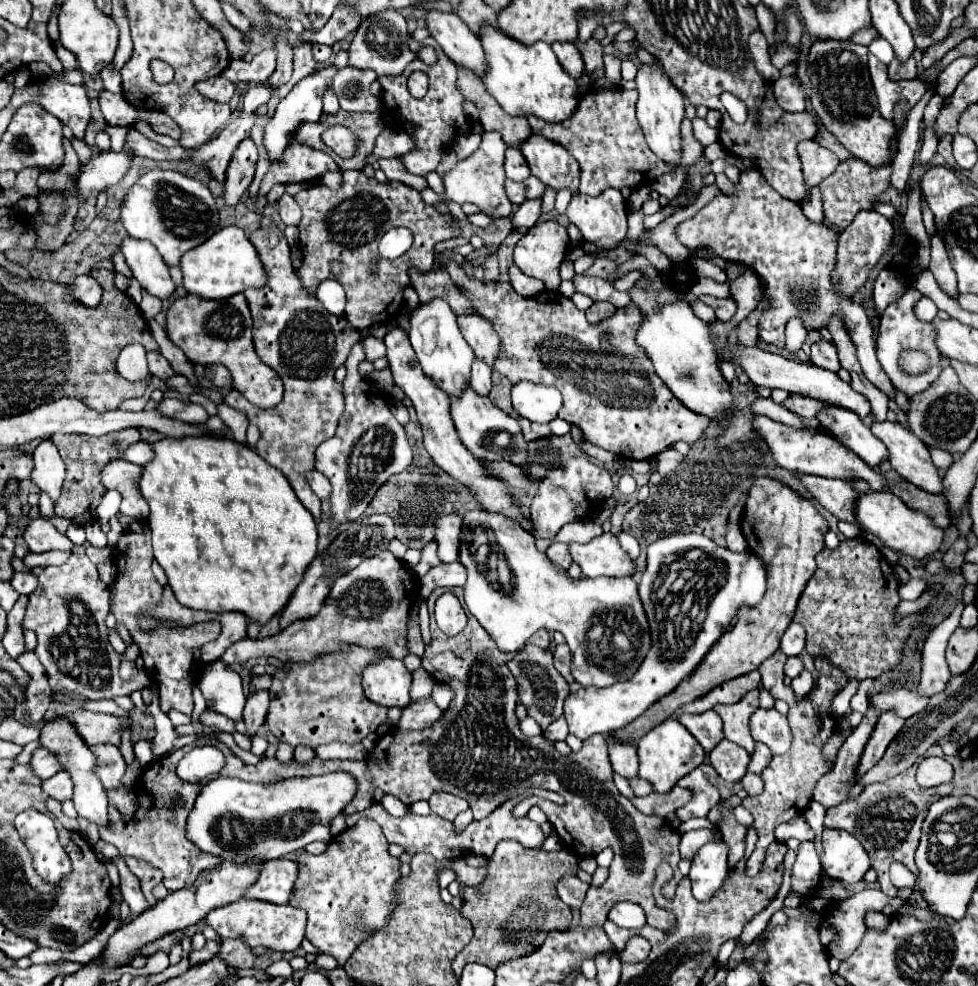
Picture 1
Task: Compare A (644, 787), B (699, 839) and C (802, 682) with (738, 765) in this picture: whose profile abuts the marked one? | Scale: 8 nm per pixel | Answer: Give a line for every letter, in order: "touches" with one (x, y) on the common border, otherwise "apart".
A: apart
B: apart
C: apart

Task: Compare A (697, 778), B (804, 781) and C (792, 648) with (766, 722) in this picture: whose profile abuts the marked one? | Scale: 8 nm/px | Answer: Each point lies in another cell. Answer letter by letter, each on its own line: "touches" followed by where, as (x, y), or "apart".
A: apart
B: touches (792, 737)
C: apart

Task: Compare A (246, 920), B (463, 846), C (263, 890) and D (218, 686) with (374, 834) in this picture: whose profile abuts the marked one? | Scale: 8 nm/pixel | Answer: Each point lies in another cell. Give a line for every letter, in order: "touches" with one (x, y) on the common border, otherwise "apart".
A: touches (307, 916)
B: touches (377, 826)
C: touches (295, 883)
D: apart

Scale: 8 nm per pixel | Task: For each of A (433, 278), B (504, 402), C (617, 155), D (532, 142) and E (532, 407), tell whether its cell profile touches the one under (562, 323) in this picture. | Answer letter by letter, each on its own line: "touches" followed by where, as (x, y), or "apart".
A: touches (459, 288)
B: touches (503, 375)
C: apart
D: apart
E: touches (545, 384)

